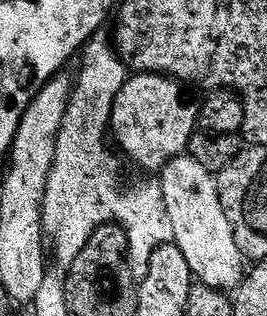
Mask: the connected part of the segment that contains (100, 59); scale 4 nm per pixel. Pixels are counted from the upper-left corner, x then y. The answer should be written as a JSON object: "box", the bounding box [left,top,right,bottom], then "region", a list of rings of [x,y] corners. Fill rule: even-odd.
{"box":[42,30,174,278],"region":[[[103,30],[95,34],[82,49],[81,60],[83,68],[72,80],[70,101],[56,142],[46,197],[42,200],[42,231],[52,249],[53,259],[55,256],[62,266],[69,266],[76,262],[80,250],[84,250],[88,238],[92,238],[102,221],[116,218],[122,221],[122,229],[130,243],[130,268],[135,277],[141,278],[148,274],[152,254],[174,239],[172,222],[168,222],[164,206],[162,185],[155,181],[153,184],[150,181],[153,179],[142,178],[146,180],[138,180],[122,189],[123,161],[108,143],[108,133],[112,106],[128,78],[128,69],[114,50],[111,33]]]}

